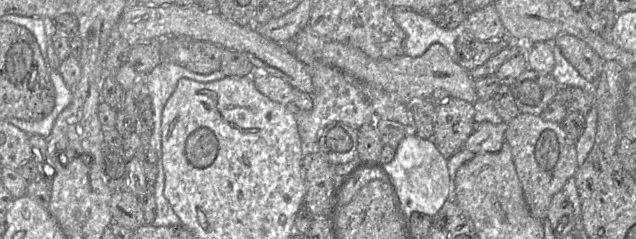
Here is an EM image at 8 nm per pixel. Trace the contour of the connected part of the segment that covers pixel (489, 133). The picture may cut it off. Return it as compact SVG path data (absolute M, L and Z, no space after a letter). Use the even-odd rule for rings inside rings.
M488 121L477 123L465 141L463 149L473 152L497 152L505 142L506 123L493 124Z

